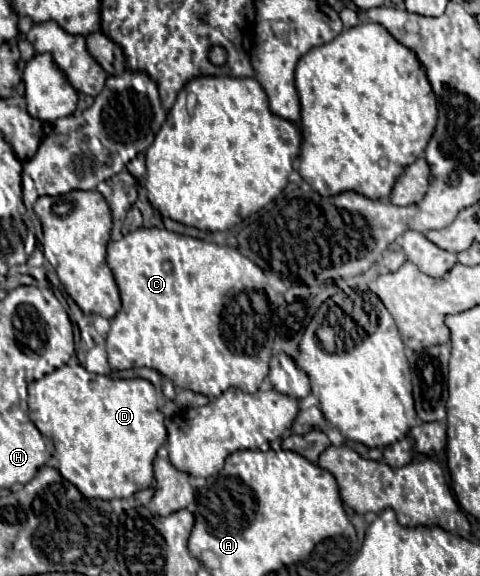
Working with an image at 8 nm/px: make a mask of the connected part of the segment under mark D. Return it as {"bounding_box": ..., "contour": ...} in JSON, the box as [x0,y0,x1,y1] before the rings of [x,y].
{"bounding_box":[28,365,167,499],"contour":[[[63,365],[28,386],[29,419],[55,445],[59,473],[89,499],[131,497],[153,483],[153,459],[165,443],[167,430],[162,408],[165,398],[159,387],[147,379],[111,379],[93,375],[81,365]]]}

